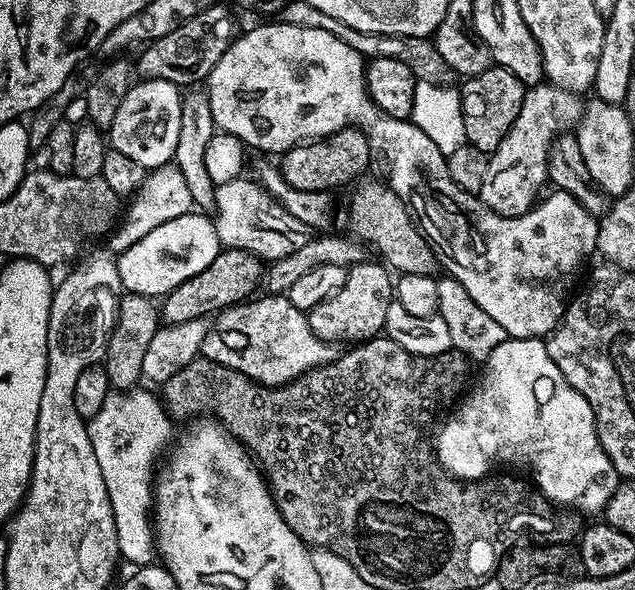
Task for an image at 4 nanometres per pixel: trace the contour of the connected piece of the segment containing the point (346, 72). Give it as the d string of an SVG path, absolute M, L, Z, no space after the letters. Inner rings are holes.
M261 22L258 28L253 28L250 32L242 31L237 39L234 40L233 45L227 50L227 54L223 54L223 58L219 58L219 62L215 62L215 70L211 70L207 81L207 91L211 102L213 123L220 131L243 134L244 143L250 149L258 148L261 152L277 152L276 154L284 154L289 149L294 148L296 144L320 140L321 137L330 136L344 128L358 128L369 139L369 145L373 151L372 163L375 168L381 171L378 172L380 179L384 180L391 190L395 190L398 198L409 207L410 212L413 213L417 221L418 228L421 229L421 233L429 239L438 257L443 261L444 267L445 264L449 267L449 270L447 270L448 275L458 280L459 284L470 294L472 301L488 317L493 318L496 322L499 322L500 326L503 326L503 330L506 331L509 338L514 340L535 340L548 337L549 333L557 328L562 316L565 315L565 306L569 303L571 293L574 291L573 279L576 278L577 271L580 270L585 256L594 255L597 252L598 217L592 216L579 201L571 198L571 194L558 190L551 191L552 193L549 197L546 195L544 199L534 204L528 212L524 212L521 216L500 216L495 214L495 210L491 210L481 201L480 195L463 190L453 181L449 173L447 157L439 150L439 146L435 146L435 142L431 142L431 138L427 138L427 134L423 134L423 130L419 130L419 126L413 124L412 119L396 120L391 118L373 101L369 96L368 88L365 86L366 67L366 57L360 56L351 46L347 46L347 42L335 38L335 34L331 34L327 30L315 30L311 26L295 26L294 24L282 24L280 22Z

